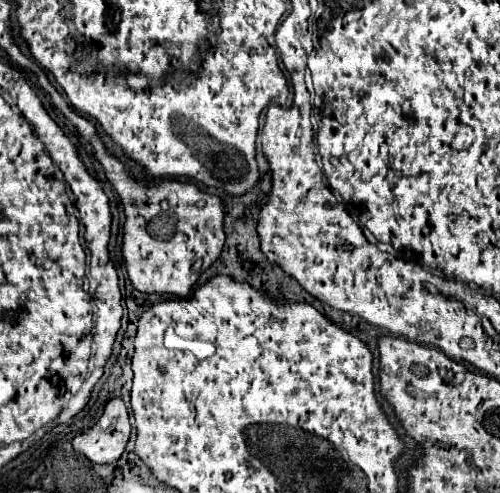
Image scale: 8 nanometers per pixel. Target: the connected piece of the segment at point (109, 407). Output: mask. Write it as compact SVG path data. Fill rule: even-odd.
M121 397L107 401L99 421L73 439L73 449L93 463L115 463L131 435L127 407Z

